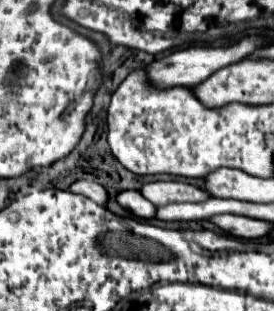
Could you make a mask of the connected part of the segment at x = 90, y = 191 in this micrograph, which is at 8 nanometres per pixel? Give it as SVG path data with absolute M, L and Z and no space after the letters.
M76 181L76 183L72 183L68 189L70 189L72 193L84 195L84 197L88 197L88 199L100 203L100 205L106 205L106 201L108 201L106 189L104 189L102 185L98 185L98 183L94 183L94 181Z

